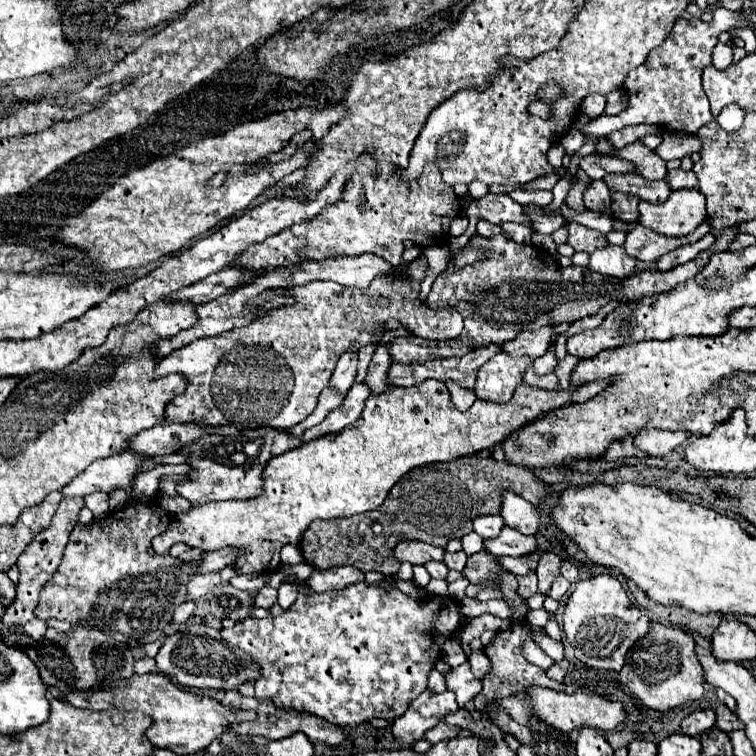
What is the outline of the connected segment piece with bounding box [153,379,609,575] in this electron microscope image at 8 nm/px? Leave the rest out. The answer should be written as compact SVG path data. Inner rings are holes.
M429 379L421 385L413 387L393 387L381 395L369 397L365 401L365 409L361 417L345 427L343 431L329 433L325 437L313 439L303 443L301 447L287 451L283 455L275 455L263 469L263 491L253 499L243 501L213 501L203 505L193 505L189 511L177 515L169 529L153 539L155 553L169 553L169 549L175 543L187 543L193 549L201 551L217 551L221 547L237 547L239 557L231 567L243 575L243 573L265 573L271 575L281 569L279 551L287 543L299 543L299 537L303 535L303 529L313 519L335 519L335 517L351 517L357 513L367 513L377 509L385 497L389 495L391 487L411 469L435 461L455 461L465 455L475 455L479 451L485 451L493 445L499 445L503 439L507 439L517 429L525 427L527 423L535 421L537 417L543 417L549 411L555 411L569 403L583 403L591 397L595 397L599 391L603 391L609 385L609 381L595 381L585 383L579 389L559 389L559 391L545 391L529 385L519 385L511 397L509 403L493 403L493 401L475 401L467 411L455 409L451 403L449 391L445 383Z

